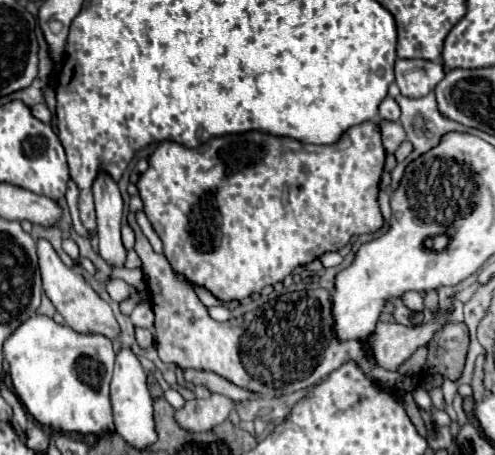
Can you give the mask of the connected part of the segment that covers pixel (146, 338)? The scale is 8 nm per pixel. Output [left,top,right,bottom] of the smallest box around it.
[135,327,153,349]

